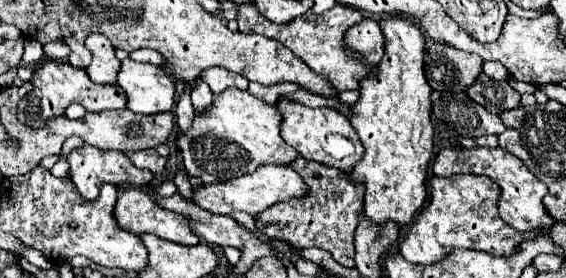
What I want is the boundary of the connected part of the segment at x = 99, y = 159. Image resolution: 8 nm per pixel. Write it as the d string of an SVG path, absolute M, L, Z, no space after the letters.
M85 144L83 148L71 150L71 154L67 156L69 162L69 178L75 184L77 192L85 198L85 200L95 200L97 198L97 186L103 184L121 184L121 182L131 182L135 186L147 186L153 178L153 174L149 170L139 170L131 164L129 158L125 158L125 154L121 152L113 152L113 150L99 150L95 146Z

